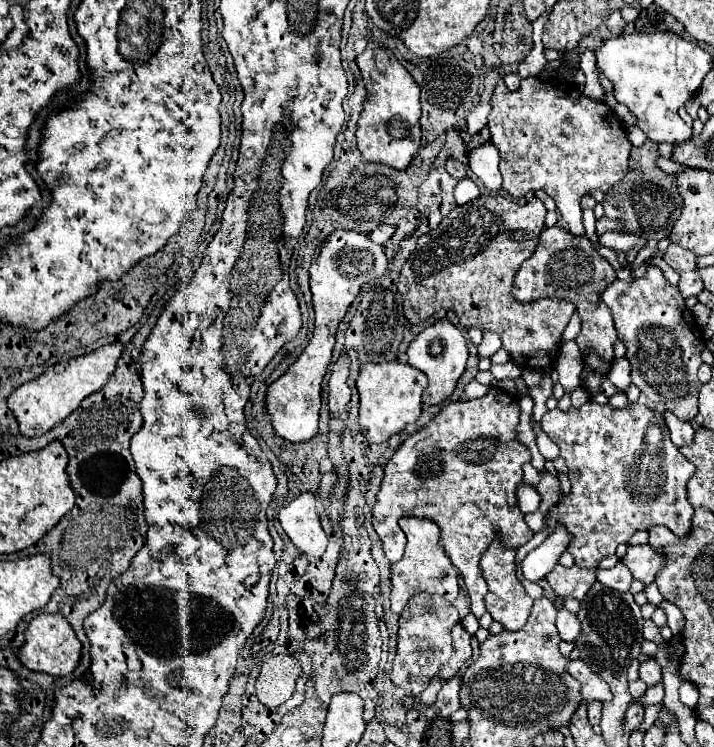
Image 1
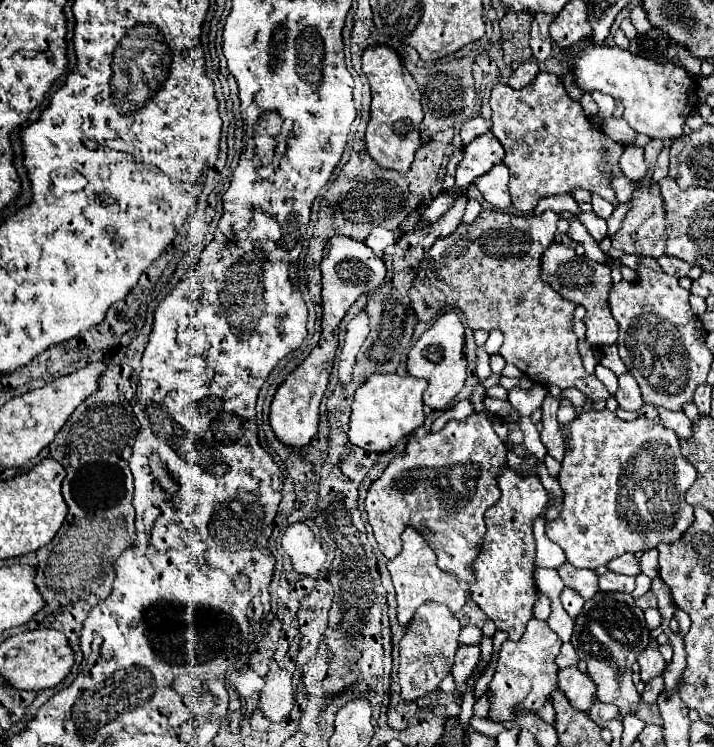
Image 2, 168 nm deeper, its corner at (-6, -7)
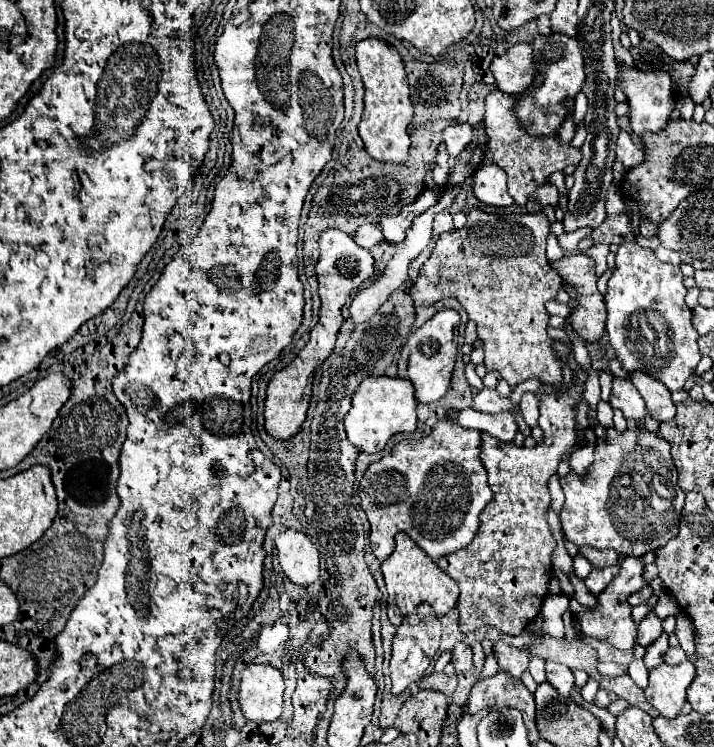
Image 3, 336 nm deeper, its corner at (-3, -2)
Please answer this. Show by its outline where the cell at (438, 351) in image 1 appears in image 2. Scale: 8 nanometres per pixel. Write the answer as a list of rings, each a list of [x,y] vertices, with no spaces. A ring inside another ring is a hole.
[[[445,312],[441,314],[433,326],[415,342],[415,346],[409,350],[407,358],[407,372],[413,378],[423,378],[429,382],[427,390],[423,392],[423,402],[431,410],[445,410],[449,408],[451,400],[459,394],[463,388],[463,382],[467,378],[467,368],[465,368],[465,328],[461,324],[461,318],[455,312]]]

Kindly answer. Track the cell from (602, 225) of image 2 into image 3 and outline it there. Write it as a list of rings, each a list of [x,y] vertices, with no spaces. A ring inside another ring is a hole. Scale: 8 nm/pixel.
[[[544,183],[538,187],[538,191],[530,197],[530,201],[526,203],[526,209],[530,213],[542,211],[546,205],[552,205],[554,209],[560,205],[560,193],[552,183]]]

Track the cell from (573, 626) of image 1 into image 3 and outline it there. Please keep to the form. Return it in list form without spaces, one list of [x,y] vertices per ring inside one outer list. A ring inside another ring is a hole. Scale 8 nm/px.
[[[546,595],[544,603],[542,603],[542,619],[544,619],[544,633],[554,637],[554,639],[562,639],[564,637],[564,623],[562,623],[562,615],[568,611],[568,597],[566,595]]]

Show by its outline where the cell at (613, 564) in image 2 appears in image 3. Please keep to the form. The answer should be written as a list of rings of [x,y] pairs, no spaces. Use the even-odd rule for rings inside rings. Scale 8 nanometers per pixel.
[[[584,547],[582,549],[582,555],[596,567],[596,569],[602,569],[602,567],[610,567],[618,561],[618,553],[616,551],[600,551],[600,549],[590,549],[590,547]]]

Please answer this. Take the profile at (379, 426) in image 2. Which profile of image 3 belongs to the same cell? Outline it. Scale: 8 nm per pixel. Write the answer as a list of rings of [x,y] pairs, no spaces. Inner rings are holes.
[[[366,377],[354,397],[348,415],[344,417],[344,427],[348,441],[364,453],[378,453],[386,447],[388,439],[396,433],[412,433],[416,429],[416,399],[414,385],[402,377]]]

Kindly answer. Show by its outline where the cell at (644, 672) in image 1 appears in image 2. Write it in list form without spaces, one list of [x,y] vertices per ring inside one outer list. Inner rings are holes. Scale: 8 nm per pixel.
[[[657,640],[649,642],[649,646],[639,654],[637,662],[641,666],[641,680],[643,682],[651,680],[653,676],[659,676],[665,670],[665,660],[663,660],[663,656],[659,652]]]

